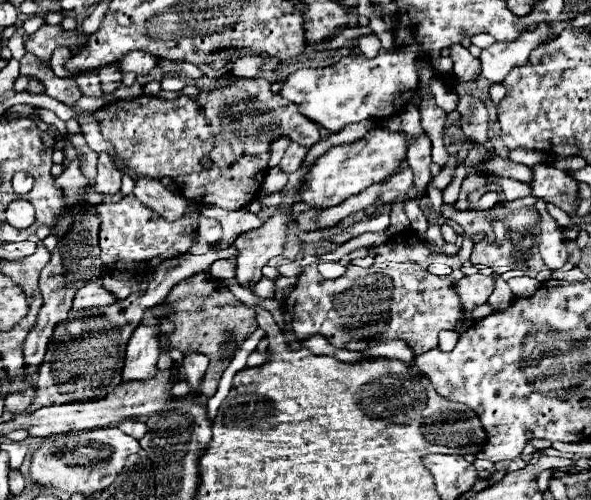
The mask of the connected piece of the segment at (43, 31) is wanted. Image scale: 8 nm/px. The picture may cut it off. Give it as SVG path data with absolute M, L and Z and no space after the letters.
M43 25L37 33L29 35L29 39L25 41L25 51L31 51L33 55L37 55L43 61L51 59L53 49L57 47L71 47L77 43L77 31L65 31L61 25Z

